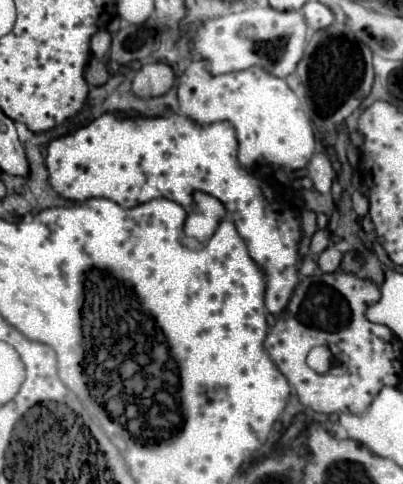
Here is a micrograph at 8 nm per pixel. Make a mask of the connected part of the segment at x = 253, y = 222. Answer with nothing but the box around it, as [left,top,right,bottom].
[46,114,302,314]

